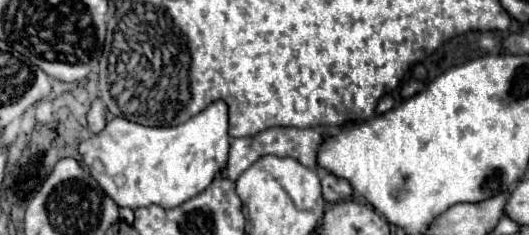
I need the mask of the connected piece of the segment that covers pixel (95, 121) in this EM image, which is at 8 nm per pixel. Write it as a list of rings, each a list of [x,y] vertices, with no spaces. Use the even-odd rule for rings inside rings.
[[[99,98],[93,100],[93,104],[89,108],[89,114],[87,114],[87,122],[89,122],[89,130],[95,132],[95,134],[105,128],[105,106]]]

